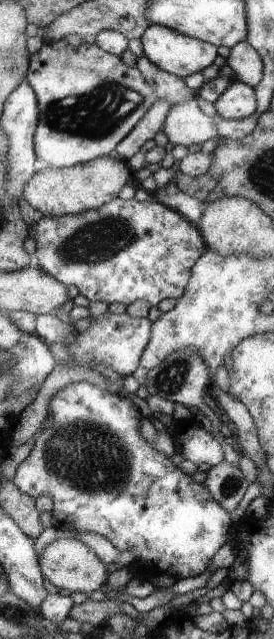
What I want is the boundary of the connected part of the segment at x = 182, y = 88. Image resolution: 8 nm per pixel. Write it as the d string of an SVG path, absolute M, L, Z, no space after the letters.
M146 53L138 59L137 67L142 71L142 74L145 74L148 82L154 83L158 101L168 101L171 108L179 102L191 99L196 94L196 91L186 86L183 78L162 70L149 59Z

